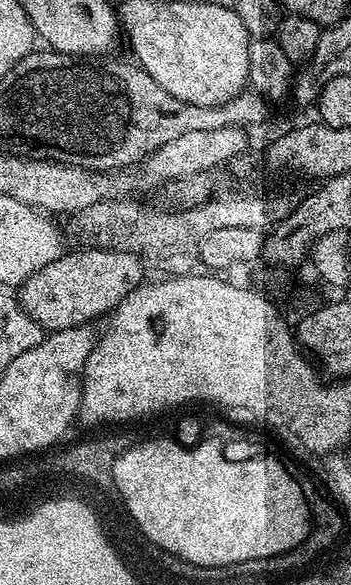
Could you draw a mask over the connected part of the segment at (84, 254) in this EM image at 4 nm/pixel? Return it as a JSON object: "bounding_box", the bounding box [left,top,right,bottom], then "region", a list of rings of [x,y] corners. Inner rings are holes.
{"bounding_box":[18,249,146,332],"region":[[[81,249],[73,255],[61,254],[50,265],[38,269],[19,288],[18,302],[45,332],[83,327],[99,315],[107,316],[128,292],[145,282],[146,267],[129,252]]]}

